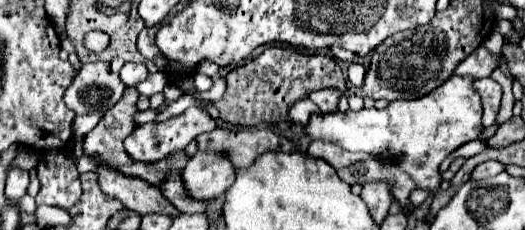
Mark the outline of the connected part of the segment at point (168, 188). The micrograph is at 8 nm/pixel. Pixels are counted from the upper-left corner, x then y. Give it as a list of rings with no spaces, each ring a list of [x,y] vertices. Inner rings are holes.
[[[169,175],[165,179],[165,185],[161,187],[163,195],[177,207],[181,209],[181,213],[205,213],[209,201],[197,201],[193,199],[187,191],[185,185],[181,181],[180,175]]]

